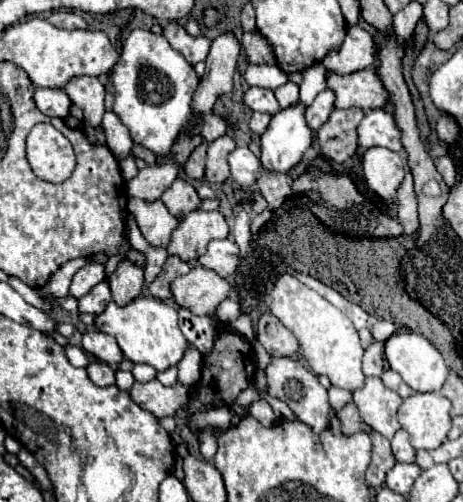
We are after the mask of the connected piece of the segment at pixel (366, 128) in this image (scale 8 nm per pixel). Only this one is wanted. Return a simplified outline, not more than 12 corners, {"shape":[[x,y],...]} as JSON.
{"shape":[[386,108],[370,110],[358,126],[362,150],[386,146],[404,154],[400,128]]}

